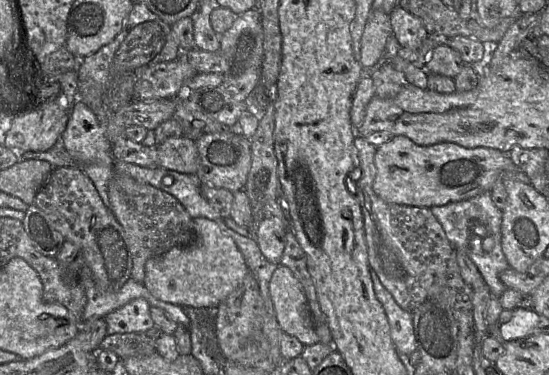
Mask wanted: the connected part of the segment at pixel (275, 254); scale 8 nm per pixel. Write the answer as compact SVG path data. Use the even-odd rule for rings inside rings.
M264 217L256 226L254 239L268 261L280 265L288 228L277 217Z

